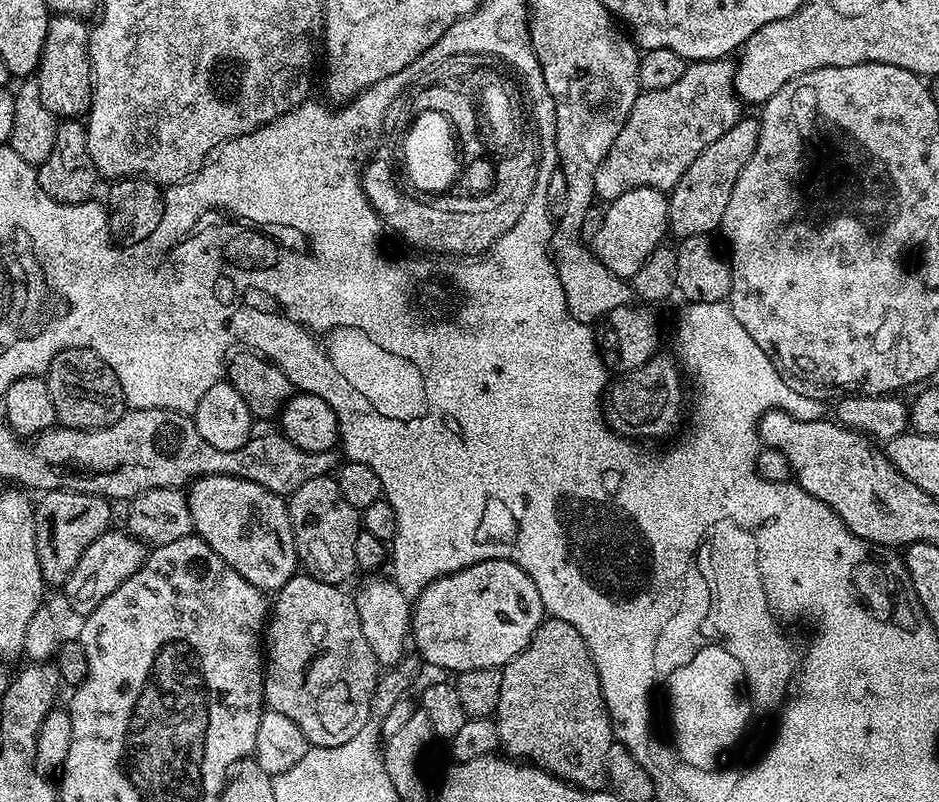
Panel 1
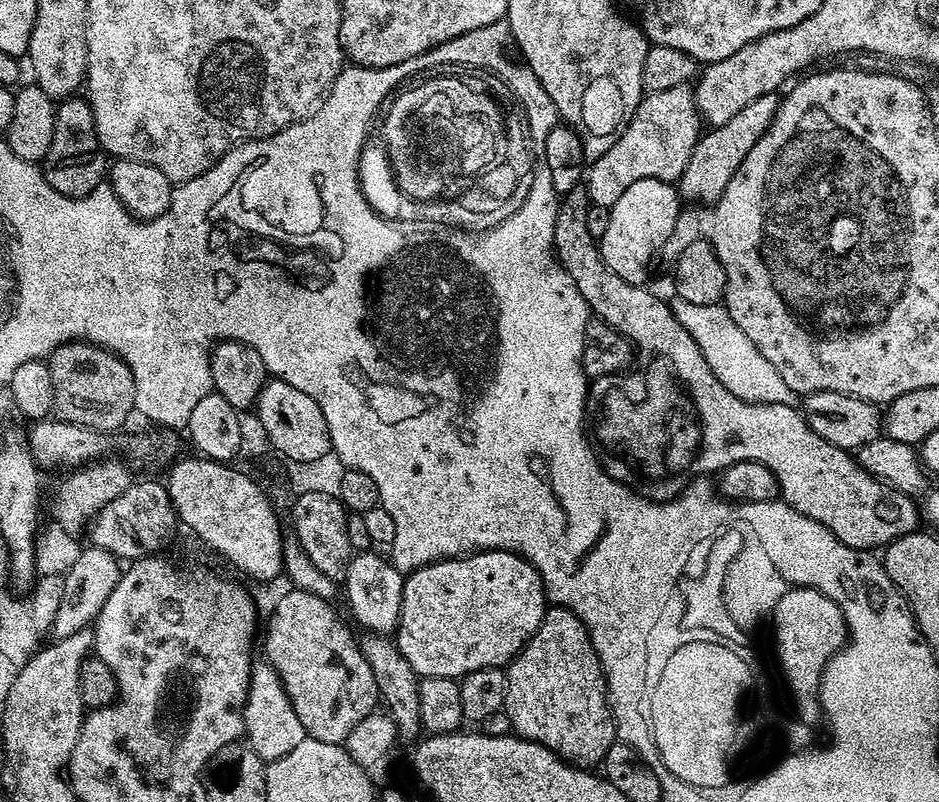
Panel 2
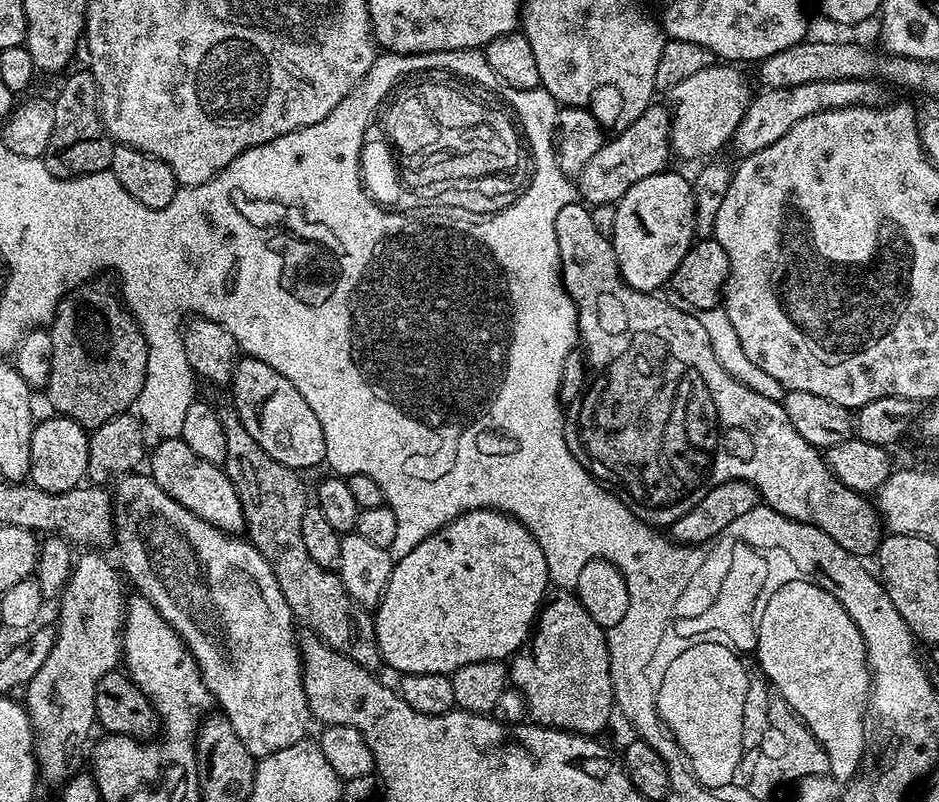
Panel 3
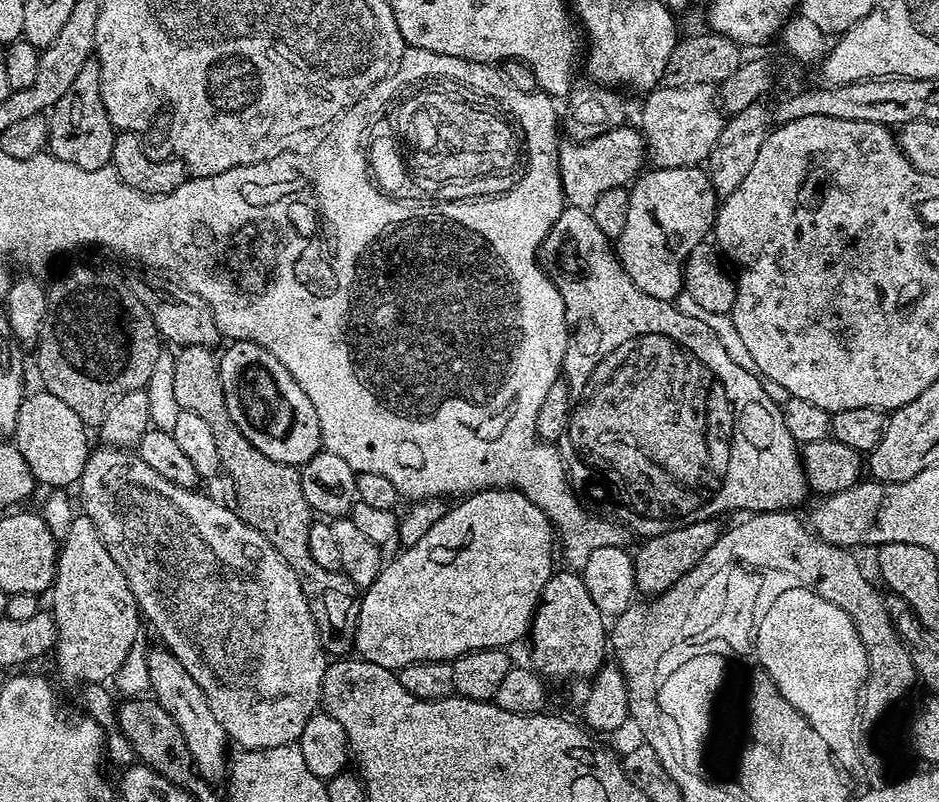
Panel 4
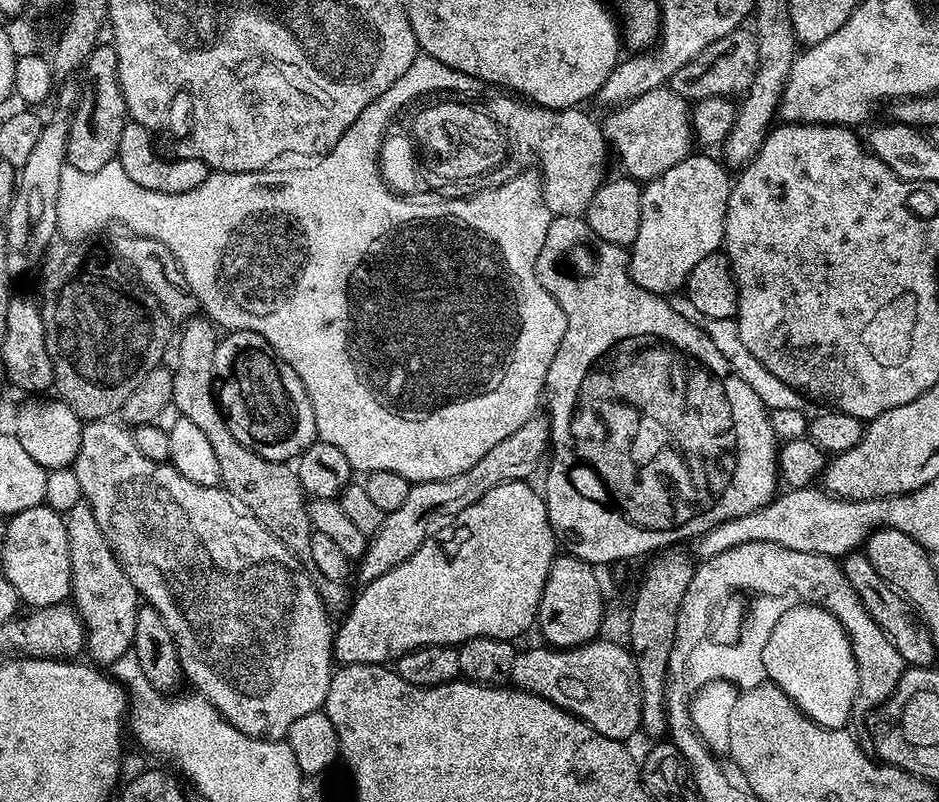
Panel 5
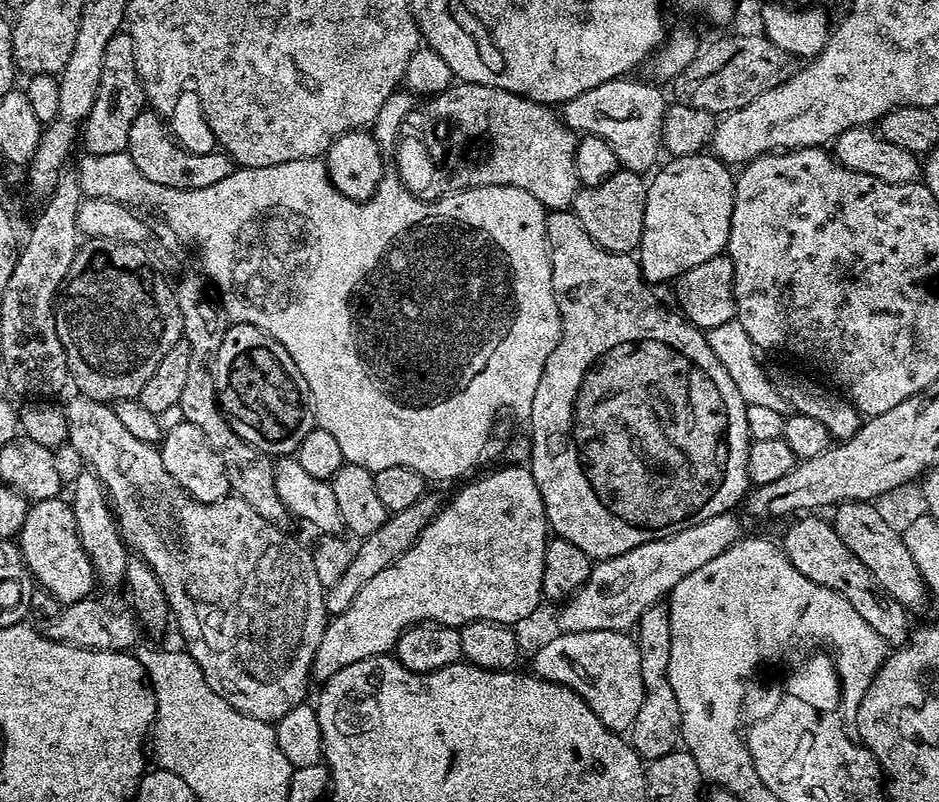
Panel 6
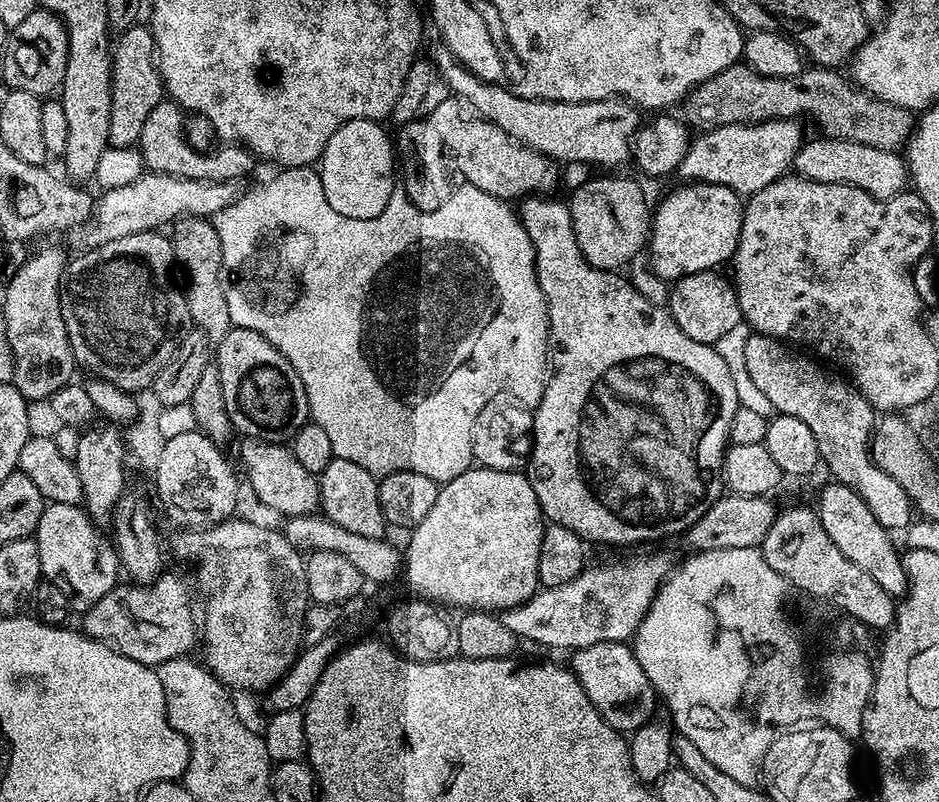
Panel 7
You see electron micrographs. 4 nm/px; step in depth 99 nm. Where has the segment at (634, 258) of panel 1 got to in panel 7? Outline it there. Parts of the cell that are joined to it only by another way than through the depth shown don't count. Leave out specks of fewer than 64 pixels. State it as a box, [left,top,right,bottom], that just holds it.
[647,182,744,282]

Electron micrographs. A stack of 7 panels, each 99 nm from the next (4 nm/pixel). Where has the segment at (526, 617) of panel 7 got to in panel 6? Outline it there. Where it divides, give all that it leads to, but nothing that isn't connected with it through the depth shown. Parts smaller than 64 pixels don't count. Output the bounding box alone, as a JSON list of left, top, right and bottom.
[559,512,741,632]

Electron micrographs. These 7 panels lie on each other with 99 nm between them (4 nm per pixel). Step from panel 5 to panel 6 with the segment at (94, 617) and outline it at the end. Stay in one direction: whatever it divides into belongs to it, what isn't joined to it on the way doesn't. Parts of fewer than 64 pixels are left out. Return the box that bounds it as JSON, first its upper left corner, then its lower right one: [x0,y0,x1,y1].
[70,470,130,588]

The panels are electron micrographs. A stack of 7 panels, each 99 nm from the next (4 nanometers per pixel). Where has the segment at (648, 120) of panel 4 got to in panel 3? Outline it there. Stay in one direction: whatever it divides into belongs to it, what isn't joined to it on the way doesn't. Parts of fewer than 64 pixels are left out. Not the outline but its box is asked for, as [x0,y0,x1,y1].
[670,62,754,160]

